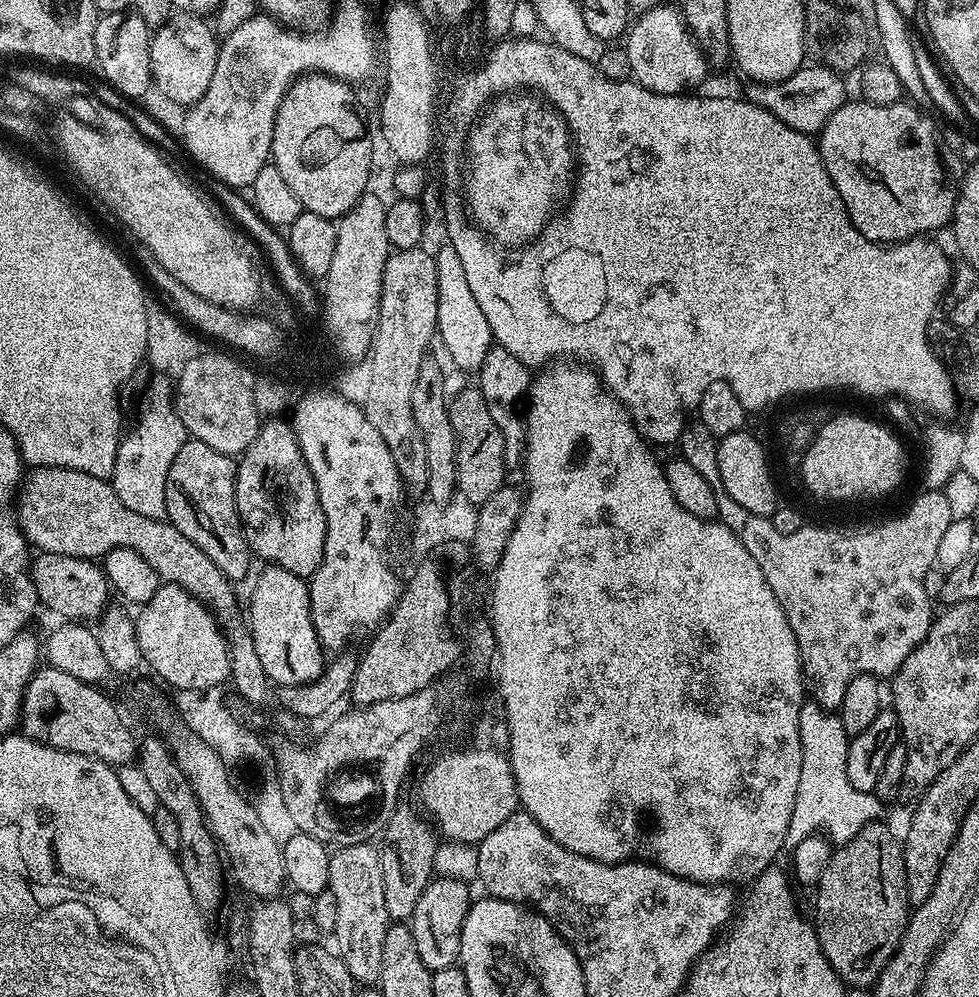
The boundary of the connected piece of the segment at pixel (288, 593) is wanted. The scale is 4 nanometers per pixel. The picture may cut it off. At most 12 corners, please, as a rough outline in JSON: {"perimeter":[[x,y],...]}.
{"perimeter":[[275,566],[252,588],[258,662],[280,686],[314,683],[326,649],[308,580]]}

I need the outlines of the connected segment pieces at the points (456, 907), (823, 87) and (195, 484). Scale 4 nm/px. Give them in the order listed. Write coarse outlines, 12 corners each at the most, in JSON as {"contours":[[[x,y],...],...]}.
{"contours":[[[437,875],[414,906],[418,958],[433,973],[459,961],[469,885]],[[802,66],[747,99],[794,130],[818,134],[846,102],[841,73]],[[188,438],[166,474],[166,519],[229,580],[254,553],[237,461]]]}

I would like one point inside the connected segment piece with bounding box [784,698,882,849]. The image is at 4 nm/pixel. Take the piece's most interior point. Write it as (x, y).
(826, 804)

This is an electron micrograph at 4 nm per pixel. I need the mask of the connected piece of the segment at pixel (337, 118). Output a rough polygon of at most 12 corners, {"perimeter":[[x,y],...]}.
{"perimeter":[[300,76],[271,163],[333,222],[369,191],[372,140],[351,83]]}

